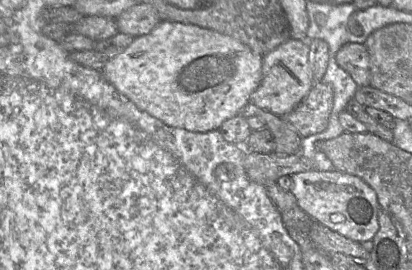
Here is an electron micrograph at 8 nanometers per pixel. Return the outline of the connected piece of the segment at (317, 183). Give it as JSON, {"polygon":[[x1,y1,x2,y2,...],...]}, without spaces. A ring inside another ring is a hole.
{"polygon":[[308,170,291,175,299,207,313,220,353,241,372,240,379,229,381,207,376,192,361,178,340,172]]}

